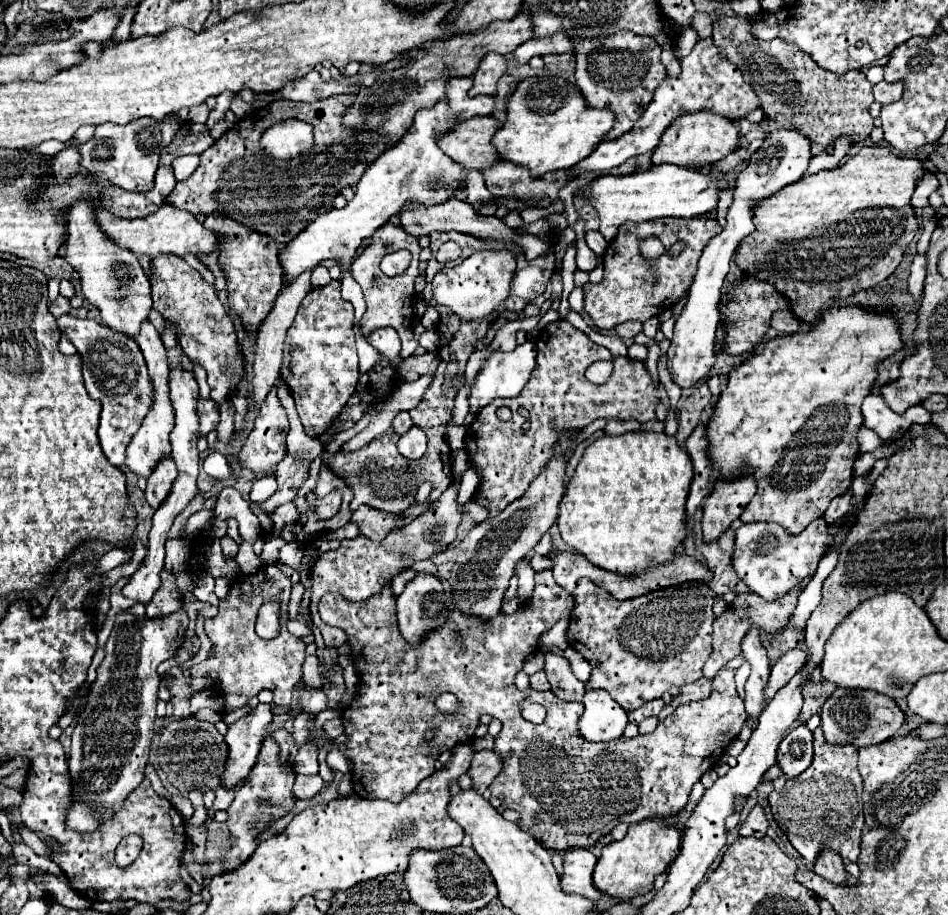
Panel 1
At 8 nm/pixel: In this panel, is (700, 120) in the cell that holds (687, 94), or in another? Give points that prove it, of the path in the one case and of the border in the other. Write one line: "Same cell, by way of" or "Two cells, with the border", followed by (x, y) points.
Two cells, with the border (652, 152), (659, 145), (664, 130), (682, 114), (707, 110), (734, 120)

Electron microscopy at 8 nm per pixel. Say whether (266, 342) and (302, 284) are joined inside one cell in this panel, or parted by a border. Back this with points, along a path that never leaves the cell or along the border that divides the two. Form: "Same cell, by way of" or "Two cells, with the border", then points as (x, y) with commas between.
Same cell, by way of (279, 311)

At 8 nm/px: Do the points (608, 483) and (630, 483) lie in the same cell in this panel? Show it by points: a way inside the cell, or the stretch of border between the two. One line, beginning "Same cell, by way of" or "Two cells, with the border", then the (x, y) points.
Same cell, by way of (619, 487)

